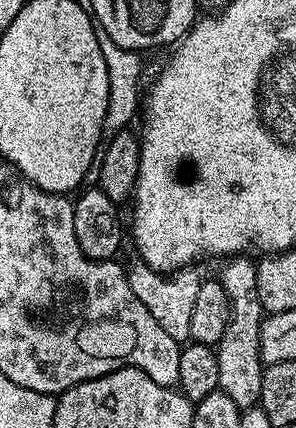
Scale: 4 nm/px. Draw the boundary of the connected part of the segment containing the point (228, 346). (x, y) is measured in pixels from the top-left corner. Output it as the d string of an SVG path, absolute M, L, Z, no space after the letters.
M232 257L218 272L222 289L228 295L230 318L216 347L218 357L219 390L224 391L242 409L257 406L262 393L265 362L260 357L260 324L266 318L262 301L258 297L256 263L248 257Z

